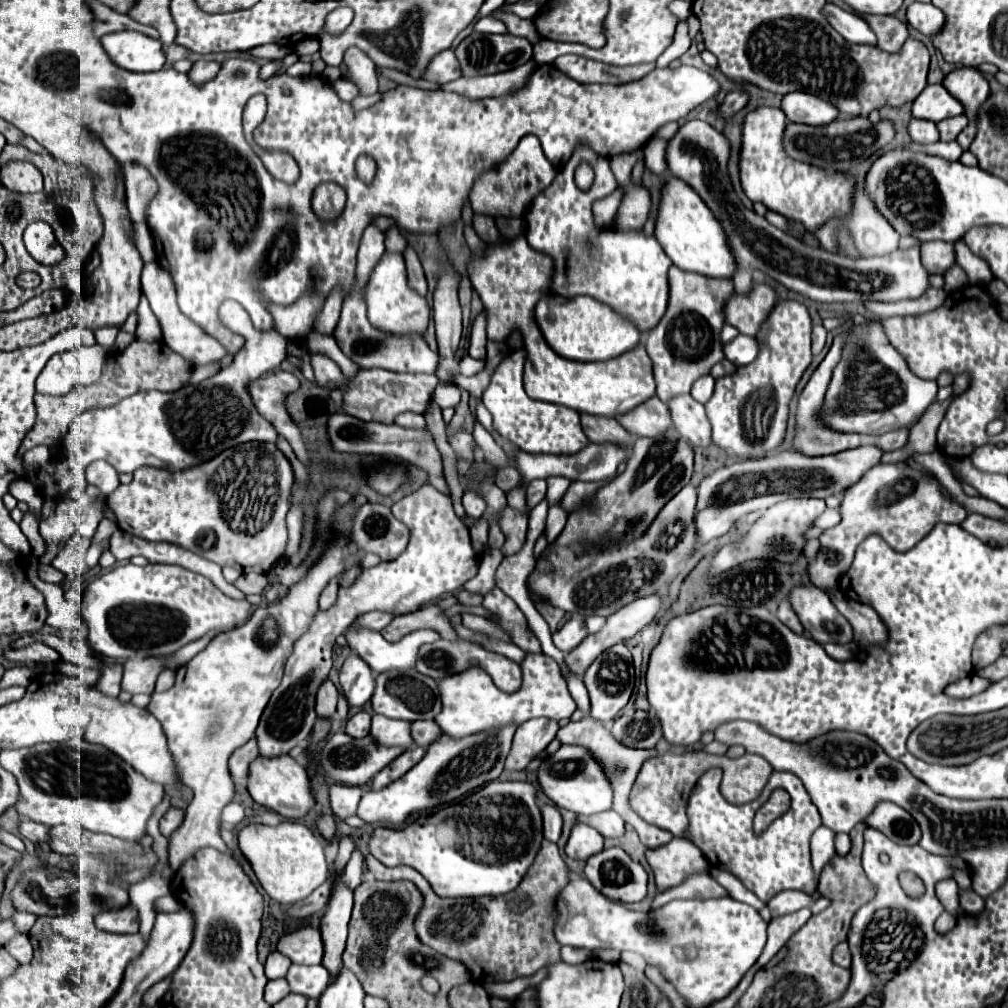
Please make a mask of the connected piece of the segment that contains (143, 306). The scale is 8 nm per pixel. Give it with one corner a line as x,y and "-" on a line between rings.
141,297
137,313
139,313
139,323
137,323
139,341
159,341
161,339
159,323
157,323
157,317
153,315
153,311
149,309
149,303
145,297

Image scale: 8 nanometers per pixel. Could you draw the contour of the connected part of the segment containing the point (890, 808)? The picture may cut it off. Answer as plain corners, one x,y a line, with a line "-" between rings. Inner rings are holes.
879,801
873,813
863,823
879,829
883,835
899,845
917,845
921,839
921,829
915,819
891,801

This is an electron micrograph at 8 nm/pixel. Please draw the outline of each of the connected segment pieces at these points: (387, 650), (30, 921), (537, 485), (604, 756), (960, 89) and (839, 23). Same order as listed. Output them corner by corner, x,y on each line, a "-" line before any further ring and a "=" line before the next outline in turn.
349,627
345,631
345,639
349,647
363,659
367,665
381,673
389,669
409,669
415,665
419,645
435,643
441,635
433,629
419,629
409,633
399,643
387,643
379,631
371,629
355,629
=
14,912
11,919
20,933
28,933
34,925
37,916
27,912
=
533,479
533,481
527,485
525,493
527,493
527,503
531,503
531,505
529,505
529,511
531,511
537,503
543,501
545,491
547,491
547,483
545,483
545,479
=
583,717
581,721
571,721
571,723
567,723
565,727
561,727
561,729
557,731
557,739
561,741
561,745
581,745
581,747
585,747
585,749
595,757
595,761
603,767
603,771
605,771
605,775
607,775
607,779
609,779
609,783
611,783
611,789
613,789
613,811
617,811
617,813
619,813
625,821
629,821
629,823
637,821
637,817
633,817
631,811
627,811
629,791
631,791
631,787
633,787
633,783
635,783
635,777
637,777
641,765
643,765
647,759
651,759
651,755
655,757
659,751
657,751
657,749
647,749
647,751
643,751
643,749
625,747
625,745
621,745
621,743
611,735
611,731
609,731
603,723
599,723
599,721
591,719
591,717
=
957,67
943,79
943,87
959,103
963,103
963,109
965,109
963,115
969,119
969,125
959,133
957,141
963,149
969,149
971,141
977,135
979,109
981,109
983,101
987,101
987,97
989,97
989,83
975,67
=
827,3
821,13
833,25
833,29
837,33
841,33
849,43
863,43
863,45
875,45
877,43
875,33
855,13
845,11
845,9
837,7
835,3

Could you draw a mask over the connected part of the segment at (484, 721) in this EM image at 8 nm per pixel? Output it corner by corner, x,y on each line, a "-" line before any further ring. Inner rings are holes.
527,653
525,659
521,661
521,671
523,671
523,685
515,693
499,691
491,681
491,677
479,667
471,667
467,671
439,679
443,709
439,717
435,717
435,723
443,733
451,737
467,737
483,729
503,727
507,723
521,725
523,721
533,717
549,717
557,721
571,717
577,705
567,689
559,665
549,655

